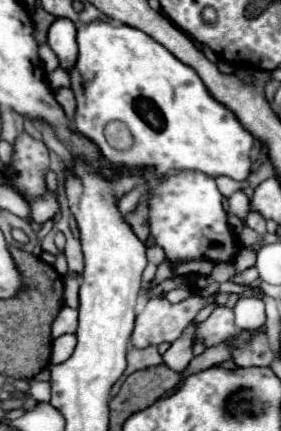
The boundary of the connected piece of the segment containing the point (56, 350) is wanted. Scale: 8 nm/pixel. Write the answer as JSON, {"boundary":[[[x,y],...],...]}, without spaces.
{"boundary":[[[67,333],[67,335],[61,335],[59,339],[53,341],[53,353],[51,353],[51,361],[53,363],[63,363],[65,359],[71,357],[73,353],[73,347],[75,347],[75,335]]]}

